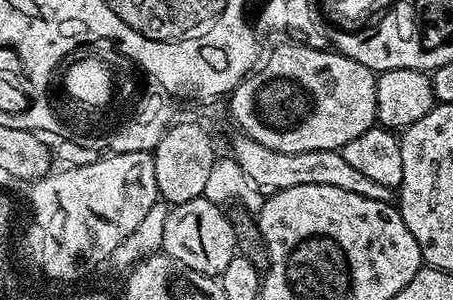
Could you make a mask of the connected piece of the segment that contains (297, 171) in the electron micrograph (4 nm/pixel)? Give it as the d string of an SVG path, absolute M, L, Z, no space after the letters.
M237 135L233 141L232 156L247 171L247 175L262 191L278 193L287 187L340 187L342 191L355 191L355 195L367 195L367 199L379 199L392 202L394 190L383 187L383 183L374 183L367 179L355 167L347 164L347 159L336 149L323 151L271 151L271 147L263 147L255 139L244 135Z

